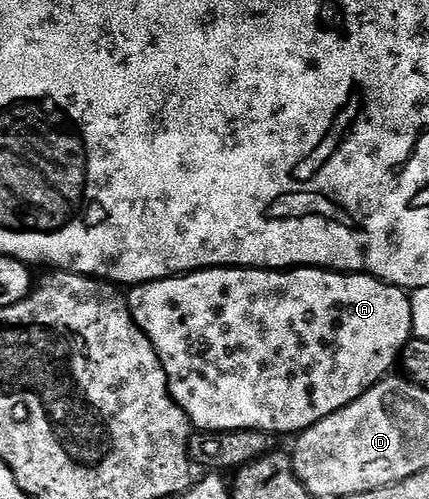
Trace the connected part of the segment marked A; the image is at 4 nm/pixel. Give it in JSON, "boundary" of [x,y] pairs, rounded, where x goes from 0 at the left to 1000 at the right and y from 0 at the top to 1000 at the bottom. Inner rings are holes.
{"boundary":[[[469,539],[462,547],[431,547],[417,555],[389,555],[375,563],[343,563],[336,571],[319,571],[305,581],[308,589],[296,589],[294,601],[298,621],[312,639],[312,647],[340,671],[340,679],[350,679],[350,687],[359,695],[359,703],[368,711],[368,719],[378,727],[378,735],[387,743],[387,760],[392,762],[392,782],[401,786],[401,798],[415,808],[415,816],[424,816],[424,824],[434,824],[441,846],[459,862],[480,866],[508,864],[555,864],[557,860],[599,860],[613,868],[632,868],[650,872],[650,868],[681,868],[678,872],[697,872],[709,862],[720,860],[732,848],[741,848],[751,840],[760,840],[774,828],[788,826],[797,816],[807,816],[825,800],[834,800],[853,786],[865,772],[876,772],[883,764],[893,764],[897,756],[916,745],[914,729],[935,721],[939,703],[949,691],[963,681],[960,665],[960,599],[944,581],[904,571],[897,563],[886,563],[879,555],[860,555],[853,547],[779,547],[760,539],[674,539],[669,543],[636,543],[629,539]]]}

